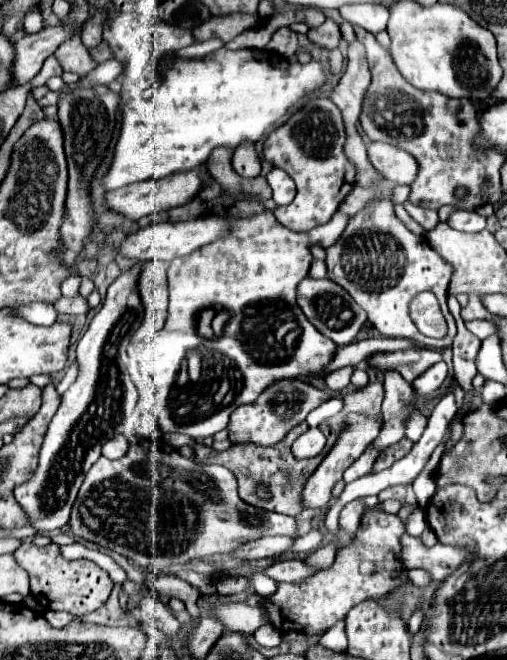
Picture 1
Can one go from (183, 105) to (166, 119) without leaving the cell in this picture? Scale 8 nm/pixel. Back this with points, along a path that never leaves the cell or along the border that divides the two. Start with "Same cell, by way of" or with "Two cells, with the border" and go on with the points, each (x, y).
Same cell, by way of (180, 118)

